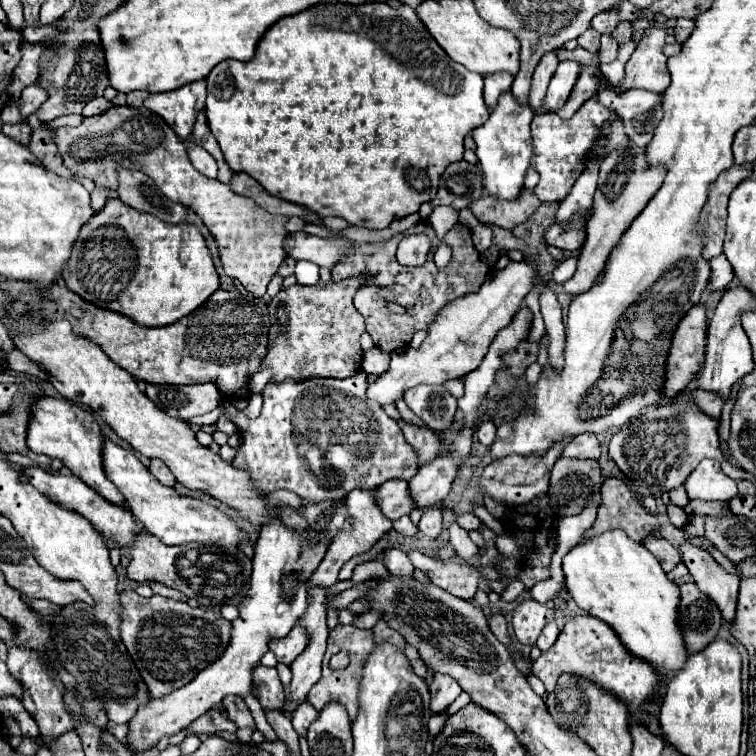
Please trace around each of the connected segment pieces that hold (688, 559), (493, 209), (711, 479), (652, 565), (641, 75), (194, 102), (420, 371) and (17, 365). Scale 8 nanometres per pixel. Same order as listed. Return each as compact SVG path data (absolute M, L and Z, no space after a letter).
M681 544L679 548L683 552L683 564L689 568L699 590L717 604L723 620L733 622L737 612L739 578L727 574L703 548L693 544Z
M531 190L521 192L521 200L513 200L513 204L505 204L505 200L491 200L491 196L481 196L469 204L471 212L481 222L491 222L501 228L513 230L517 224L525 222L537 208L539 200Z
M701 460L701 464L685 480L689 500L723 500L737 496L737 482L723 474L717 460Z
M607 530L573 546L563 558L563 574L567 592L575 604L587 614L605 620L611 628L615 628L617 636L621 636L621 642L629 648L629 652L637 652L637 656L643 656L643 660L653 660L657 668L665 668L665 682L683 668L687 652L685 644L681 644L681 632L677 632L679 588L665 576L657 558L641 542L631 540L623 530Z
M651 22L649 28L645 28L645 34L641 38L641 42L637 44L633 56L629 58L627 66L625 66L625 82L615 86L617 92L625 92L631 88L641 88L641 90L651 90L651 92L665 92L665 88L671 82L669 70L667 70L667 56L663 54L663 46L667 44L667 30L661 28L657 22Z
M205 80L185 84L185 88L177 88L173 92L149 94L143 106L159 114L177 132L177 136L185 140L193 132L197 112L205 106Z
M525 260L513 262L503 270L495 270L479 292L447 304L431 324L429 334L419 350L405 348L391 354L389 370L369 384L367 398L381 406L395 404L399 398L403 398L405 390L417 384L443 384L477 368L489 348L489 340L493 340L493 336L509 322L509 316L513 316L517 304L521 304L523 296L533 288L535 274L537 270Z
M13 350L11 354L7 354L5 362L7 362L9 368L15 370L15 372L27 372L27 374L33 374L33 376L43 378L43 372L39 370L39 366L35 366L35 364L33 364L25 354L21 354L19 350Z

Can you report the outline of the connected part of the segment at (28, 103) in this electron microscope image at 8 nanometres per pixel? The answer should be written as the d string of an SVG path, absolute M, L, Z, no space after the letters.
M35 80L33 84L29 84L29 86L21 92L21 98L17 100L17 104L19 104L21 114L27 118L27 116L29 116L31 112L35 112L47 98L49 98L49 94L41 88L39 80Z

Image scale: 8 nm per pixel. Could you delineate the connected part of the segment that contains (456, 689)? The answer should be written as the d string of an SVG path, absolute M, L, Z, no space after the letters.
M437 672L429 686L429 692L431 692L431 710L443 712L461 694L461 686L453 676Z

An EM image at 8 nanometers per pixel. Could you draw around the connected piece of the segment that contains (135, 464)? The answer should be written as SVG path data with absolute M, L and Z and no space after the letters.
M105 440L105 472L125 496L127 508L133 512L133 516L145 526L147 532L153 532L153 536L157 536L163 544L177 546L199 542L209 546L237 548L241 542L249 540L249 534L241 530L237 522L229 518L223 510L205 500L181 496L173 486L161 484L131 450L125 450L111 440Z

